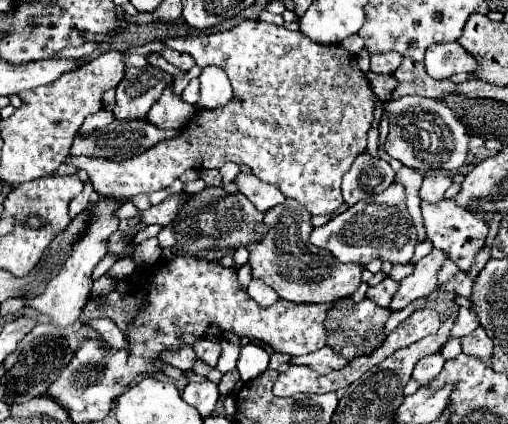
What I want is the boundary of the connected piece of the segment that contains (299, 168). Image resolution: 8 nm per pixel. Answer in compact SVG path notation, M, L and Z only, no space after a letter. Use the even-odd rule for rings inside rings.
M242 21L230 31L212 35L184 35L164 41L166 47L188 53L198 67L216 65L232 83L232 101L216 109L200 109L188 125L172 139L160 141L126 161L102 157L66 157L64 163L84 169L98 195L130 199L139 193L162 191L188 169L220 169L232 161L246 165L258 179L276 185L285 197L300 201L310 215L332 215L342 207L340 183L354 159L366 151L368 131L374 121L376 95L368 77L360 71L356 57L342 45L320 45L300 31L288 31L262 21Z

